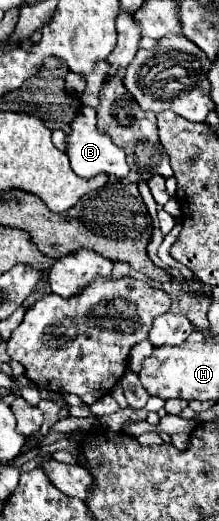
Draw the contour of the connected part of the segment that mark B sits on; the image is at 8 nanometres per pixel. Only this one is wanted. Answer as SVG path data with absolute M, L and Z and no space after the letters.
M83 107L79 111L79 115L71 121L71 131L65 137L65 145L67 145L65 153L69 157L71 169L83 179L89 179L97 173L107 173L107 175L115 175L115 177L125 177L129 173L129 165L125 161L125 151L119 149L117 145L113 145L113 141L97 129L95 109L91 109L91 107Z

